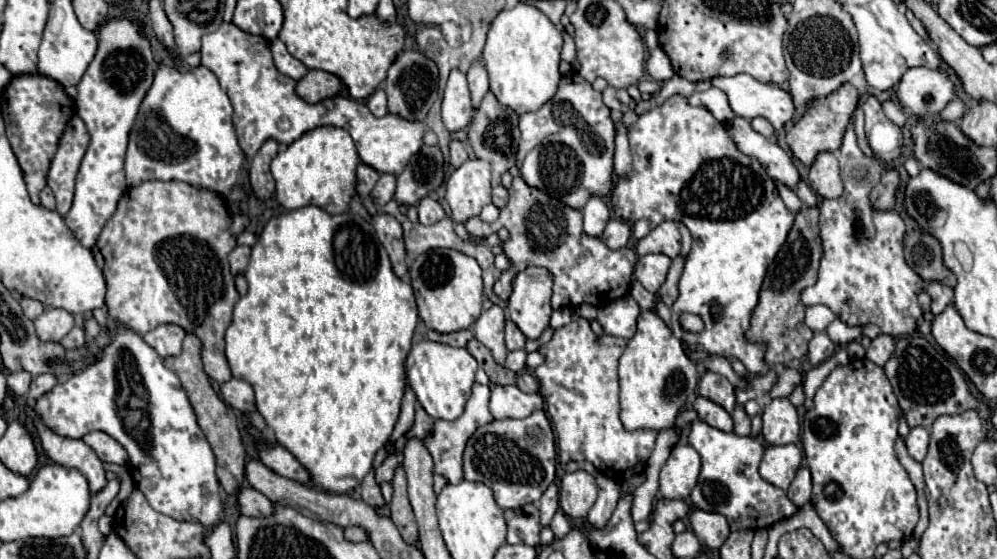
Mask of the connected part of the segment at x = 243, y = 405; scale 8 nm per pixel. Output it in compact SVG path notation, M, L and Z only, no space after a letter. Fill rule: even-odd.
M229 379L229 381L219 385L219 393L221 393L221 397L223 397L223 401L227 405L231 405L233 409L237 409L241 413L255 409L253 389L251 389L251 385L247 381Z

